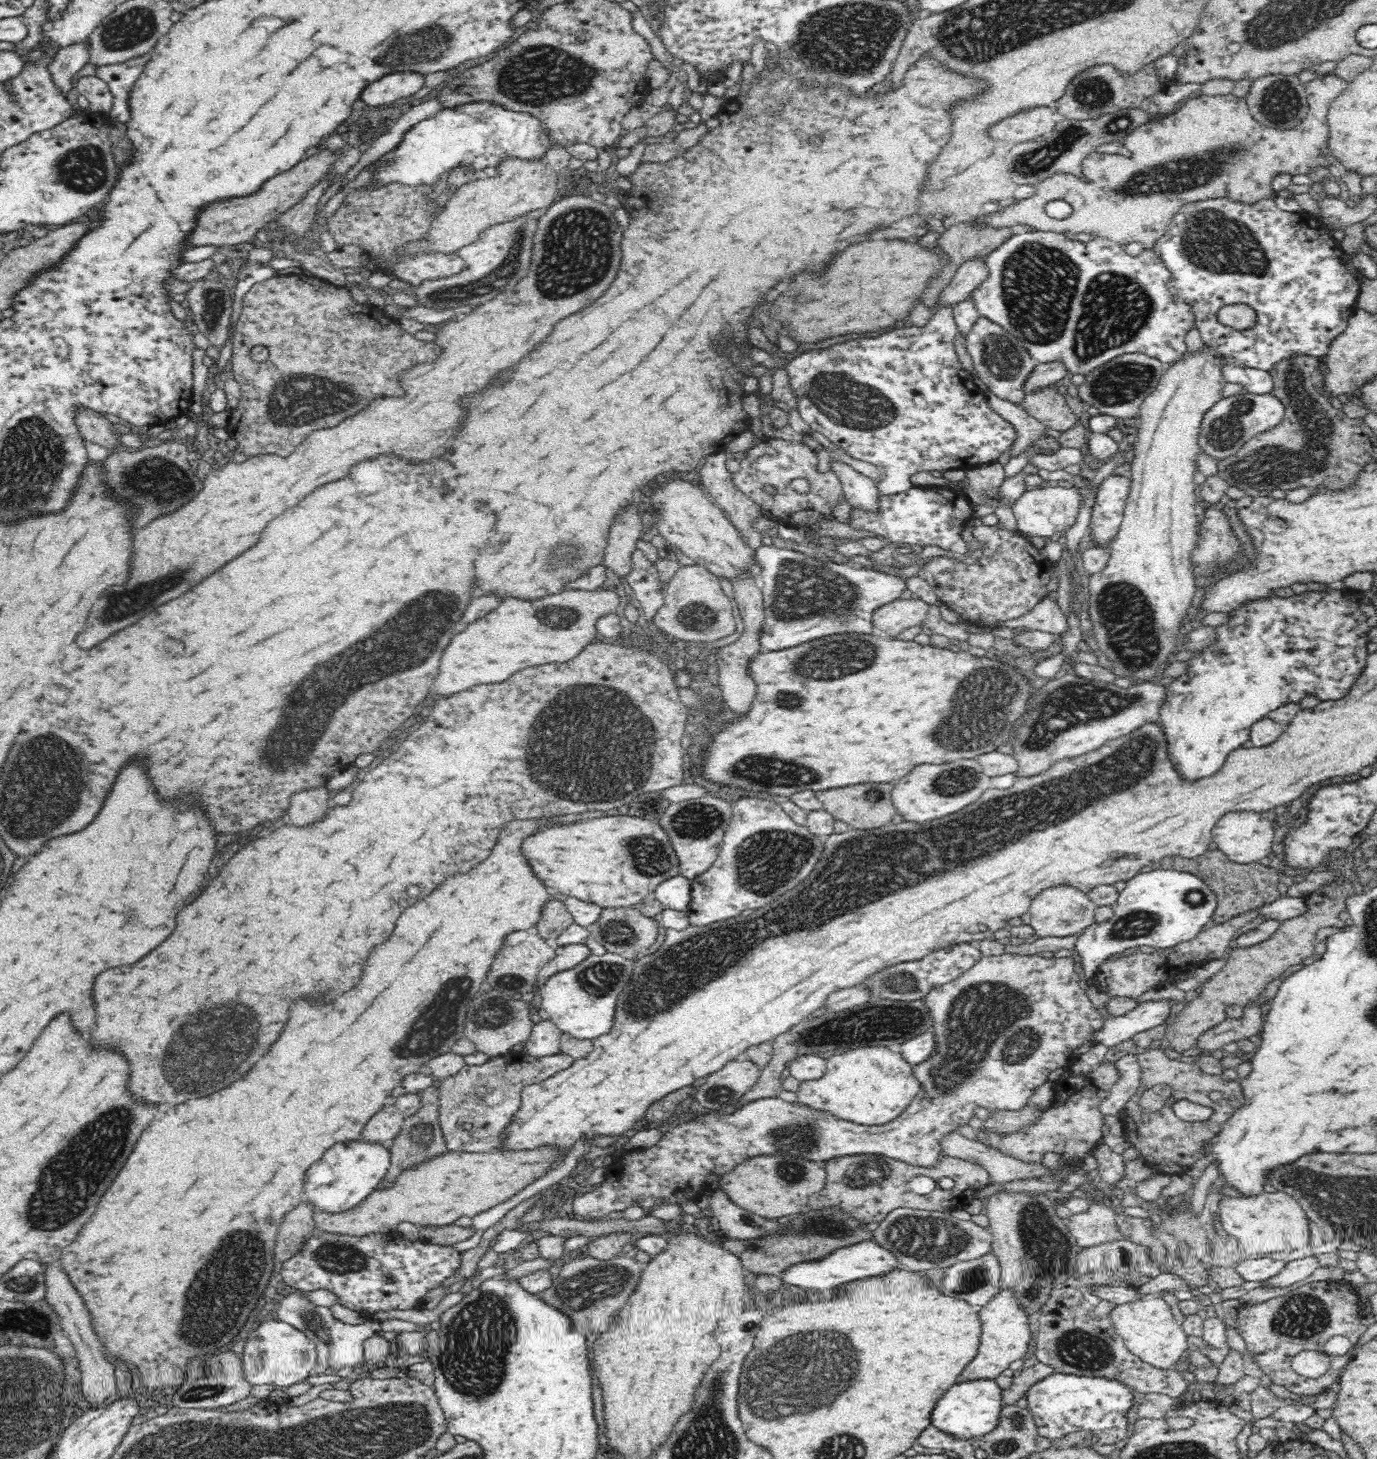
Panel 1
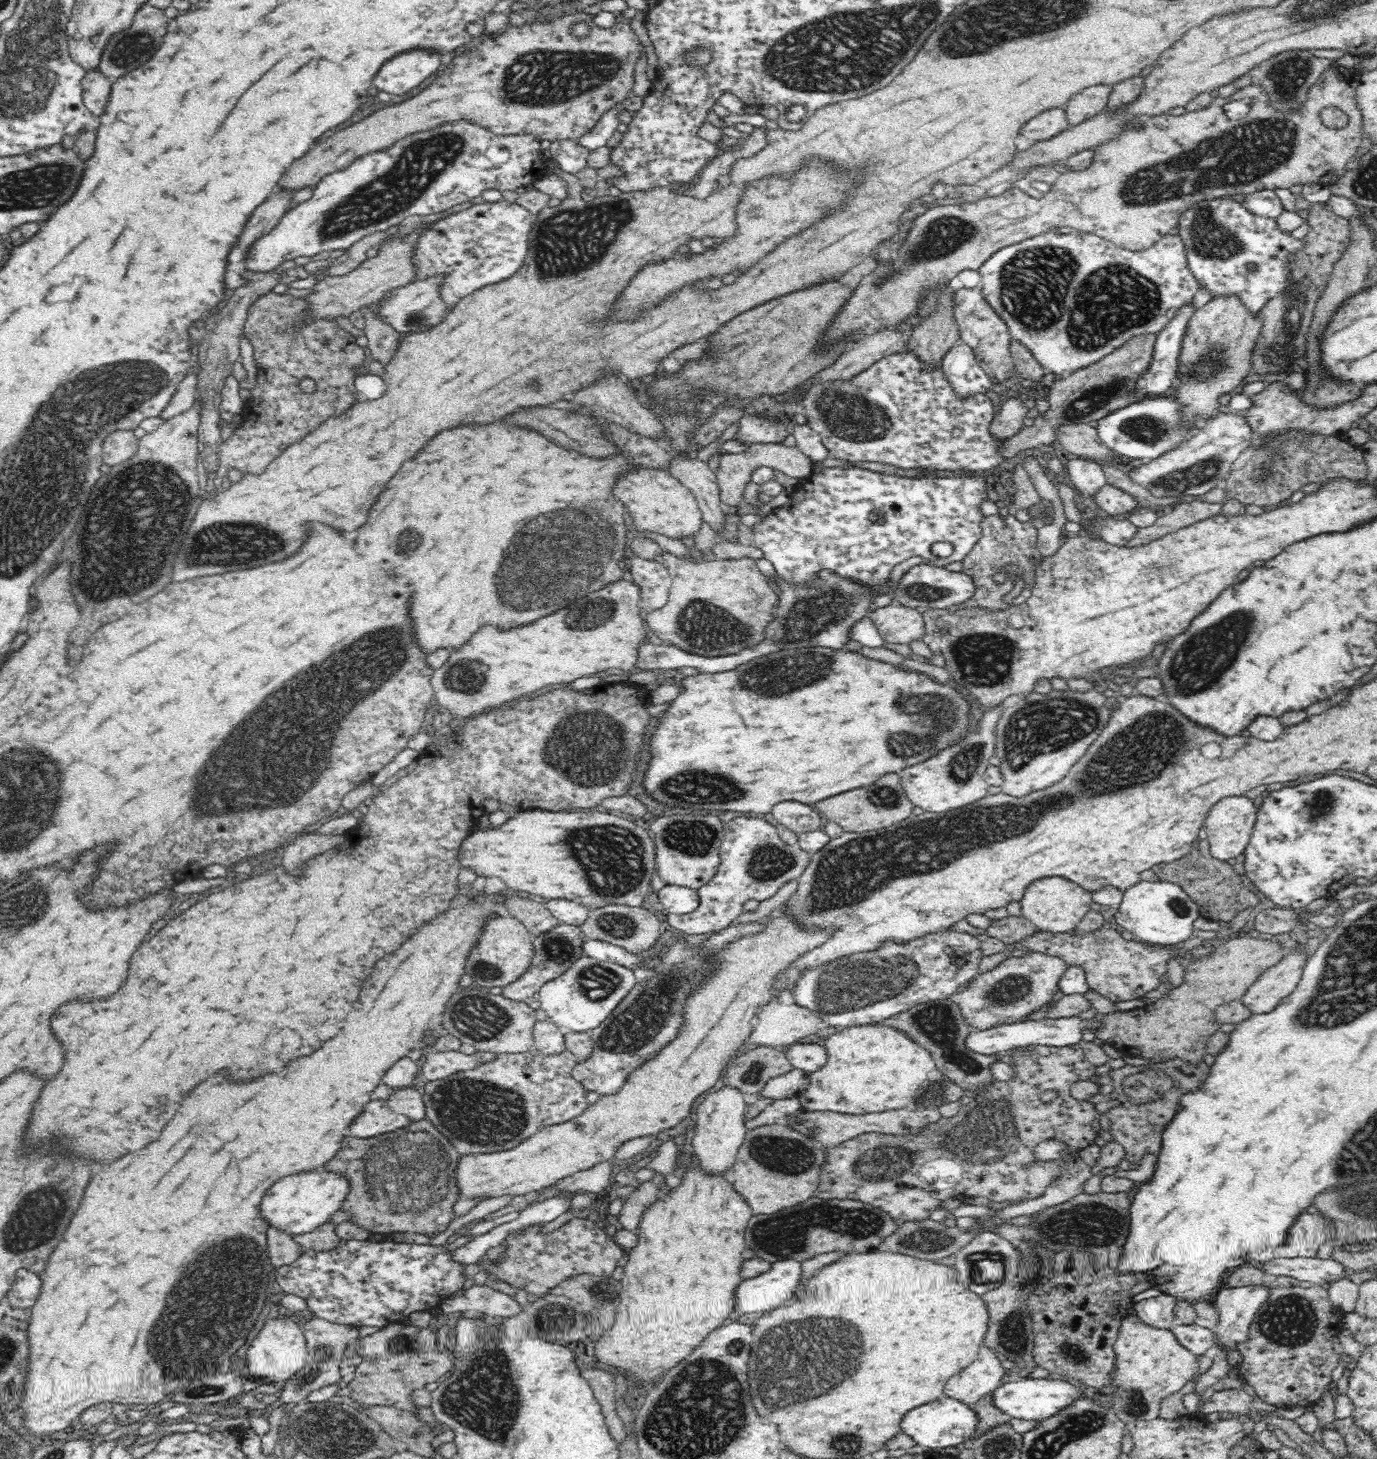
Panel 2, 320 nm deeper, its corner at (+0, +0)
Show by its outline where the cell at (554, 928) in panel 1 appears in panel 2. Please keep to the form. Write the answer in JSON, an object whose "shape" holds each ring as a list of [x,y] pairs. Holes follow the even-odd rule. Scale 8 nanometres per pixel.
{"shape":[[[517,896],[508,897],[504,902],[508,914],[517,918],[533,936],[551,932],[559,925],[559,920],[544,903]]]}

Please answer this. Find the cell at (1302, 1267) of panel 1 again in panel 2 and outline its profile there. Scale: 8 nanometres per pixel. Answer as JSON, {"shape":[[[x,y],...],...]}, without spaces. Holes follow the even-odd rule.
{"shape":[[[1264,1285],[1223,1288],[1216,1292],[1213,1303],[1219,1310],[1218,1326],[1214,1329],[1216,1345],[1223,1344],[1226,1350],[1236,1350],[1236,1346],[1249,1333],[1255,1313],[1268,1300],[1271,1288]]]}

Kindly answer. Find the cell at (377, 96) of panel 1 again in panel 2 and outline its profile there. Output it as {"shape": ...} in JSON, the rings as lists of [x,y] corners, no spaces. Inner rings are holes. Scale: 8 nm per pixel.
{"shape":[[[422,49],[406,52],[384,64],[374,78],[374,86],[388,94],[406,94],[420,86],[426,78],[436,74],[440,68],[441,57]]]}

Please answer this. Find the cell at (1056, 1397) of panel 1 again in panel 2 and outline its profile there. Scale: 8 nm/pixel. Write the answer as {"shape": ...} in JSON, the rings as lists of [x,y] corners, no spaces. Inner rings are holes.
{"shape":[[[1032,1377],[1012,1378],[1008,1383],[1001,1384],[994,1392],[994,1405],[1001,1408],[1002,1412],[1010,1414],[1014,1418],[1024,1420],[1048,1420],[1057,1416],[1067,1408],[1073,1407],[1078,1400],[1084,1398],[1078,1384],[1074,1386],[1064,1380],[1052,1380],[1048,1378],[1034,1379]]]}

